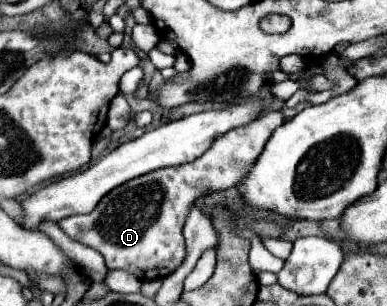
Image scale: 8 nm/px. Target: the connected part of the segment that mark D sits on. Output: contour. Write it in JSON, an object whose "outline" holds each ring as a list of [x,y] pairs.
{"outline":[[[267,112],[263,118],[247,126],[233,128],[219,136],[197,160],[161,168],[157,172],[153,170],[137,180],[129,180],[121,188],[109,192],[91,214],[63,218],[59,228],[71,240],[97,250],[105,258],[109,270],[121,268],[135,274],[139,280],[163,278],[185,258],[183,224],[195,200],[235,186],[245,170],[253,166],[273,130],[283,122],[285,116],[281,112]]]}

